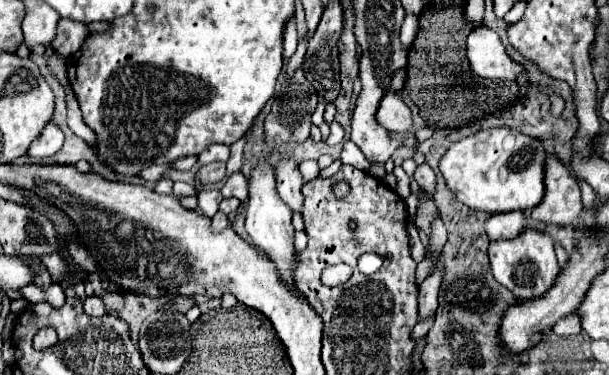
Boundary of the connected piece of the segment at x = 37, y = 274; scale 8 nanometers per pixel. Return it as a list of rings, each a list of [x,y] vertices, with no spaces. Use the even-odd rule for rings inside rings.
[[[20,256],[22,258],[22,262],[26,264],[26,266],[30,266],[32,268],[32,284],[36,284],[36,286],[40,286],[40,288],[48,288],[50,284],[52,284],[52,280],[50,280],[50,274],[48,274],[48,270],[42,266],[42,262],[40,262],[40,258],[36,258],[36,256]]]

